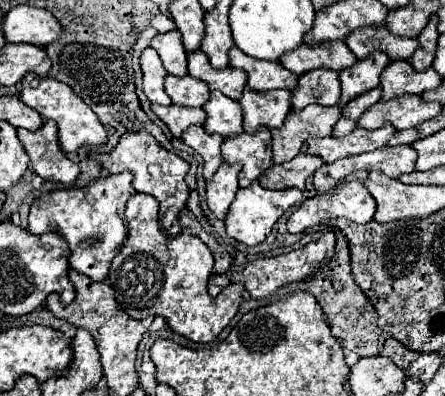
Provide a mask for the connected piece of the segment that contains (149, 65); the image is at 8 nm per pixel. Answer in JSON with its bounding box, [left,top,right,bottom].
[141,47,171,105]

